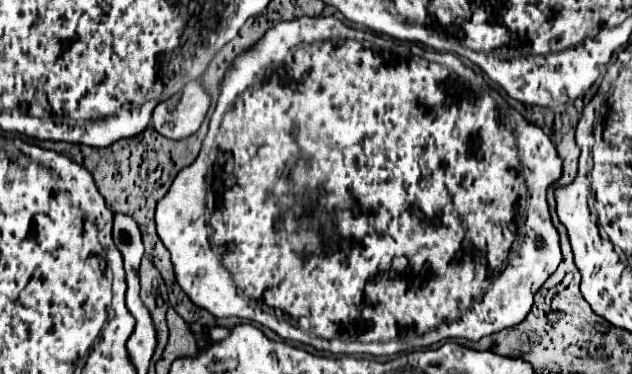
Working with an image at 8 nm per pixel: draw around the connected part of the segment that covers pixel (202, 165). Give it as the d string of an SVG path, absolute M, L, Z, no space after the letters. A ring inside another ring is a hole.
M301 17L301 19L277 23L253 47L237 55L235 63L227 69L219 85L217 107L211 115L207 137L203 141L197 161L181 169L167 195L157 201L157 211L155 211L157 235L171 253L171 263L179 287L187 293L187 297L197 307L203 307L213 317L251 319L275 331L281 339L311 345L317 351L329 351L335 355L355 355L355 353L375 355L375 357L395 355L395 353L411 351L415 347L429 347L443 339L479 341L481 337L499 333L501 329L515 327L529 315L535 293L561 263L559 235L551 223L549 205L547 205L547 187L551 187L563 175L563 161L557 155L555 145L541 131L541 127L527 123L515 109L513 109L513 119L517 119L517 127L513 131L509 109L505 107L503 101L500 103L503 107L499 107L499 103L487 91L489 87L487 81L483 79L481 83L481 75L465 67L459 57L451 53L441 55L435 51L425 51L419 45L399 43L383 37L381 37L381 45L361 43L357 39L379 41L375 35L361 29L351 29L335 17ZM247 69L265 69L265 71L261 71L261 75L257 75L257 79L253 79L253 83L249 83L247 87L247 79L249 79L247 75L253 75ZM223 83L227 83L229 89L237 87L235 83L239 83L241 87L245 87L245 91L241 91L241 95L237 95L239 91L235 89L223 91L221 89ZM214 142L217 145L217 153L211 169L213 175L217 177L217 183L221 185L217 191L217 209L215 213L209 215L207 221L205 175L207 175L209 159L205 157L205 151L210 151Z

